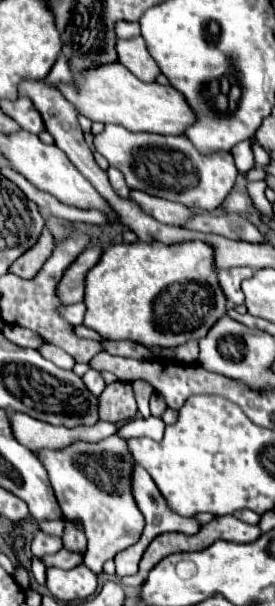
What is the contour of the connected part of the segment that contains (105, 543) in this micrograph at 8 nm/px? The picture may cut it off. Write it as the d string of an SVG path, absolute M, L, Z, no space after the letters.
M108 436L94 444L74 442L60 452L42 450L38 458L48 470L64 518L80 520L84 526L88 538L84 564L94 574L100 574L104 562L114 558L116 552L136 544L144 528L144 516L130 494L130 474L134 460L126 448L126 440Z

